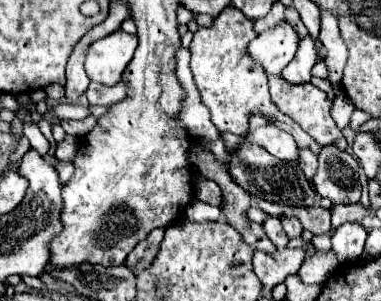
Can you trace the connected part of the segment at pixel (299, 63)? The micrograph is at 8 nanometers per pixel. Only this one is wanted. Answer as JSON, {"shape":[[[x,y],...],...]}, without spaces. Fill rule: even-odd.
{"shape":[[[304,37],[298,45],[296,57],[286,65],[286,71],[282,71],[282,77],[288,83],[308,83],[312,79],[312,67],[316,63],[316,51],[314,51],[314,39]]]}

